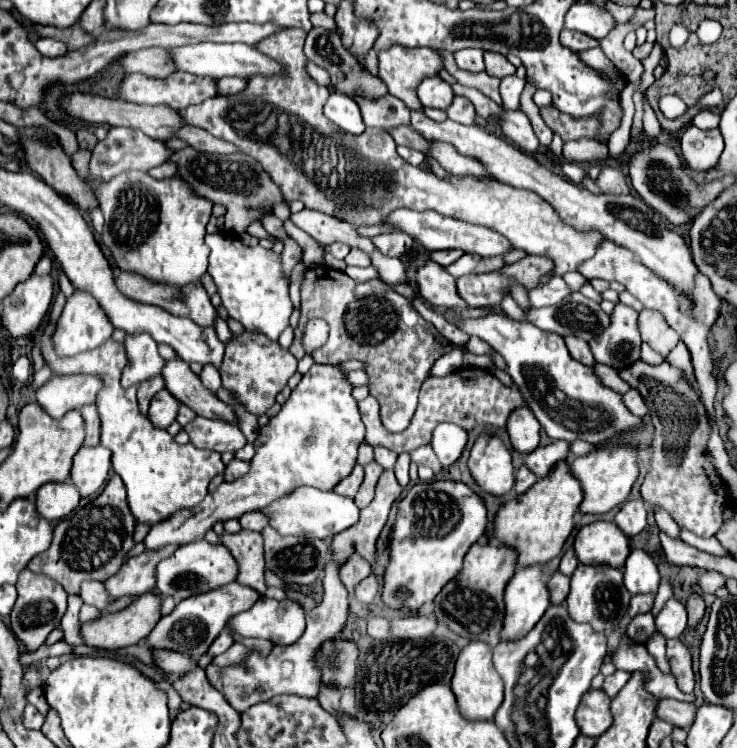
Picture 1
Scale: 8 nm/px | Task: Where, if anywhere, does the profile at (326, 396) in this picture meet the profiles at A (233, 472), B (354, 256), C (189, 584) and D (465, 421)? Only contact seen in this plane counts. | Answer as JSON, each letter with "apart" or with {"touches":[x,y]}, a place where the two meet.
{"A":{"touches":[240,476]},"B":"apart","C":{"touches":[190,542]},"D":{"touches":[362,421]}}

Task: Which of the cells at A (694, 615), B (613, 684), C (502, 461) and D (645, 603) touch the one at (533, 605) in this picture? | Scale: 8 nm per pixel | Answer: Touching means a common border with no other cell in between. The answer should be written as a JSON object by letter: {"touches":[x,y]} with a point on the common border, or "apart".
{"A":"apart","B":"apart","C":"apart","D":"apart"}

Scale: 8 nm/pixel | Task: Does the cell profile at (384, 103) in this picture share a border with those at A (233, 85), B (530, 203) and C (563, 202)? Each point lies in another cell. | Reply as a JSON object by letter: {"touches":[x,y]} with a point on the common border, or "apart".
{"A":"apart","B":{"touches":[378,127]},"C":{"touches":[410,117]}}

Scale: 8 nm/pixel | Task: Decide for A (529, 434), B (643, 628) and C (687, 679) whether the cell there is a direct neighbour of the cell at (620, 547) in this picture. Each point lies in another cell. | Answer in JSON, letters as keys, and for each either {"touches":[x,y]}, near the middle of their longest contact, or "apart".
{"A":"apart","B":"apart","C":"apart"}

